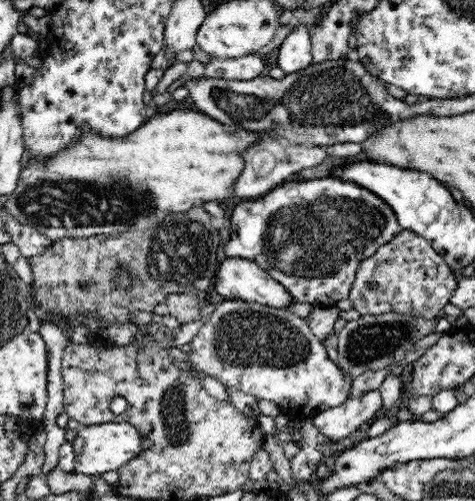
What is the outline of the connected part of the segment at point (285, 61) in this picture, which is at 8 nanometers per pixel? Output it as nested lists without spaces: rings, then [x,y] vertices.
[[[304,24],[293,27],[278,48],[277,66],[285,73],[296,73],[312,64],[311,35]]]

